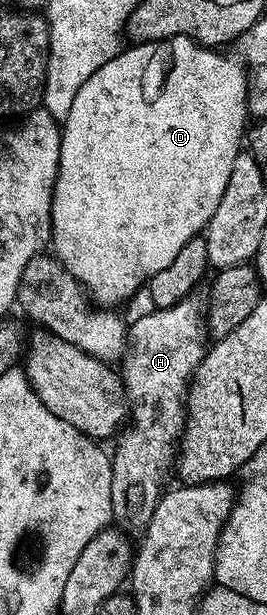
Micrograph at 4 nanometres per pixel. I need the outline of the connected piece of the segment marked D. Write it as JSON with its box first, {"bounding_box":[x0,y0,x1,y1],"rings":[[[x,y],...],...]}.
{"bounding_box":[51,38,250,308],"rings":[[[170,38],[162,42],[141,42],[121,49],[119,54],[82,88],[78,88],[78,96],[74,96],[74,104],[70,104],[70,112],[62,119],[60,131],[60,163],[58,176],[54,184],[52,197],[52,241],[51,253],[59,260],[84,287],[89,299],[100,308],[116,308],[119,302],[141,293],[142,287],[162,268],[167,268],[174,261],[174,256],[186,248],[191,238],[197,237],[207,227],[208,221],[218,212],[218,204],[222,201],[222,192],[226,192],[226,184],[230,184],[230,171],[234,169],[234,160],[242,153],[242,143],[246,138],[246,127],[250,122],[248,113],[248,75],[245,67],[235,57],[227,58],[219,49],[201,46],[191,38]]]}

